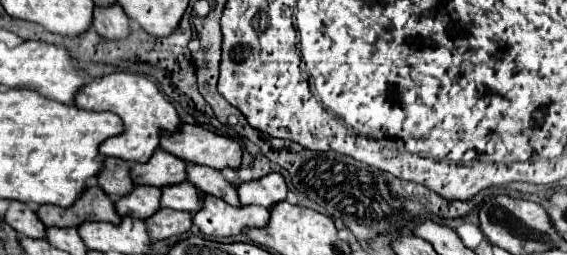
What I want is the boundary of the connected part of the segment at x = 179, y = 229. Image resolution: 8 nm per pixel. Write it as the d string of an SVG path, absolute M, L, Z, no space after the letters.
M160 209L154 217L146 219L150 235L154 239L170 239L172 235L182 235L192 229L192 213L174 211L174 209Z

